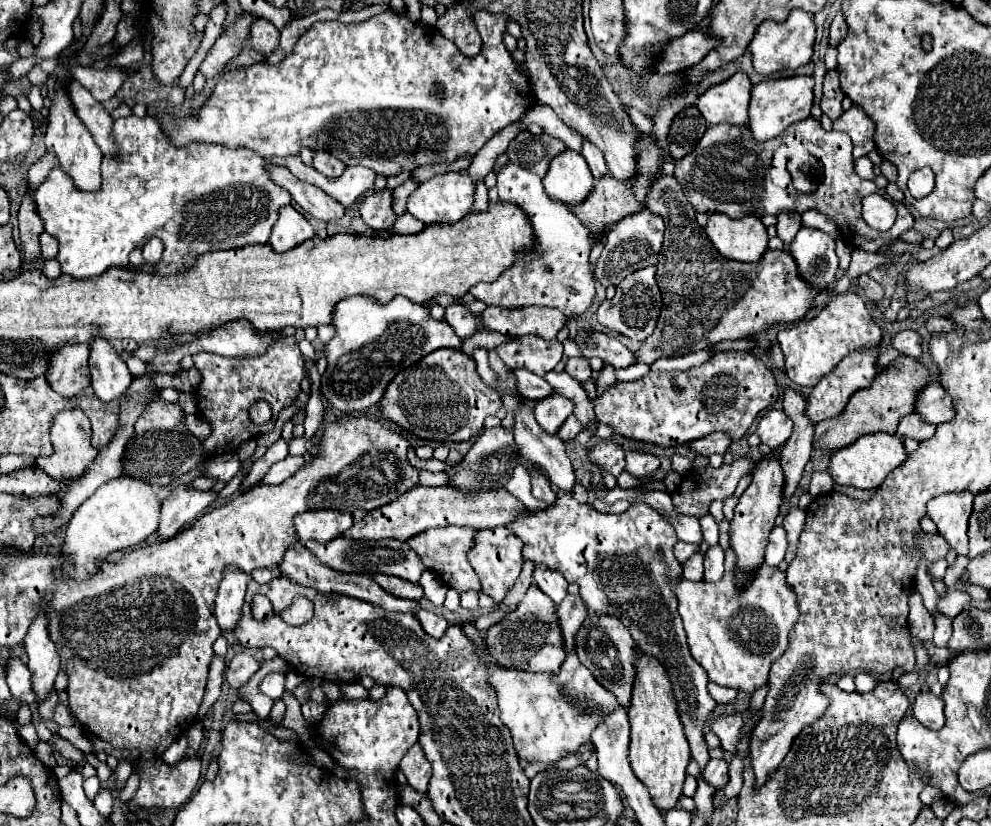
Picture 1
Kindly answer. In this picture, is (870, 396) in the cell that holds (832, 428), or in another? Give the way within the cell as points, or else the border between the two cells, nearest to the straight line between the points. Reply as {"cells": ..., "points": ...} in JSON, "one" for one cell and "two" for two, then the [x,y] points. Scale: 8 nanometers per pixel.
{"cells":"one","points":[[856,419]]}

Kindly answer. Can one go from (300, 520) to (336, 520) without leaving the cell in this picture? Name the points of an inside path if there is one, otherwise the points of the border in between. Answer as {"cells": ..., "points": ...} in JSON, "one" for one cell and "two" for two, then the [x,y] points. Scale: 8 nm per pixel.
{"cells":"one","points":[[316,524]]}

